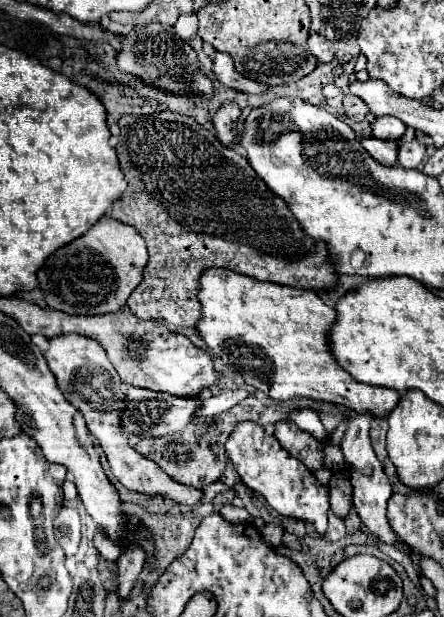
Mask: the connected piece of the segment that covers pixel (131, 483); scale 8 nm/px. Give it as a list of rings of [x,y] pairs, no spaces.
[[[62,334],[50,340],[50,348],[46,352],[46,362],[52,374],[58,380],[58,388],[66,396],[66,400],[78,408],[86,420],[90,434],[102,446],[106,460],[110,464],[112,474],[130,490],[146,492],[146,494],[162,494],[170,496],[174,502],[182,502],[186,506],[200,504],[204,492],[194,490],[194,486],[174,482],[164,470],[160,470],[152,460],[138,454],[130,444],[128,436],[122,430],[122,410],[126,408],[126,392],[128,386],[118,378],[112,362],[106,358],[102,346],[86,336],[78,334]]]

